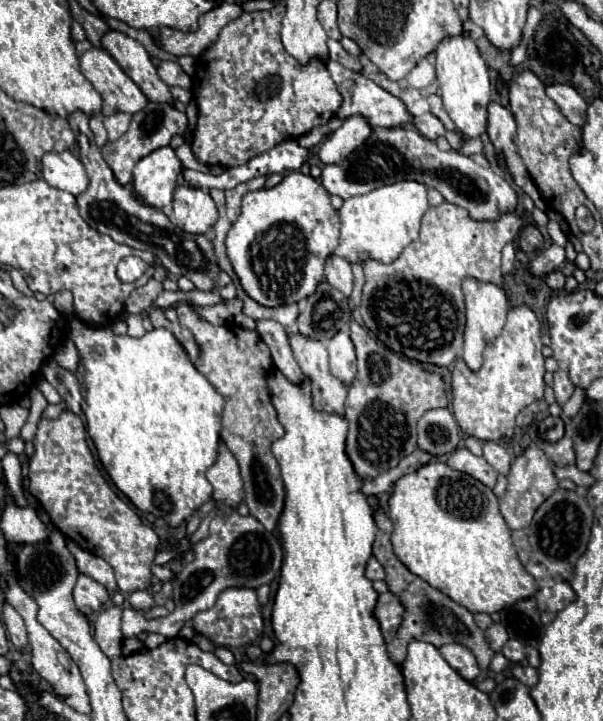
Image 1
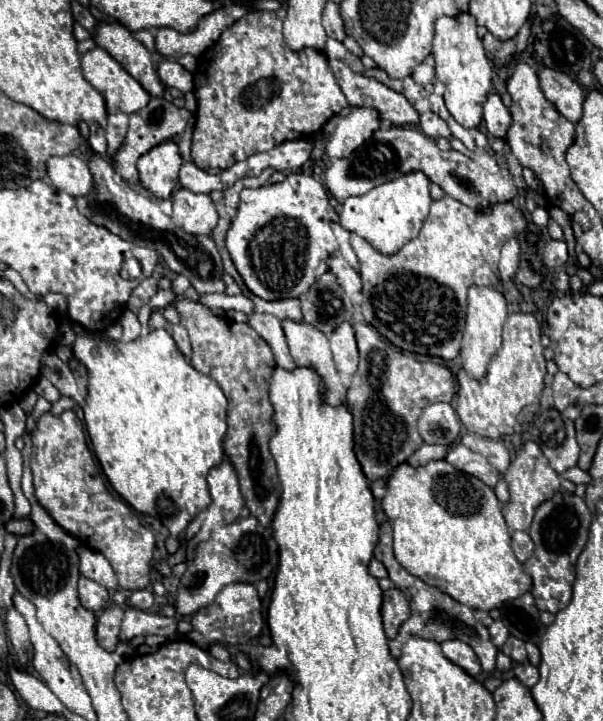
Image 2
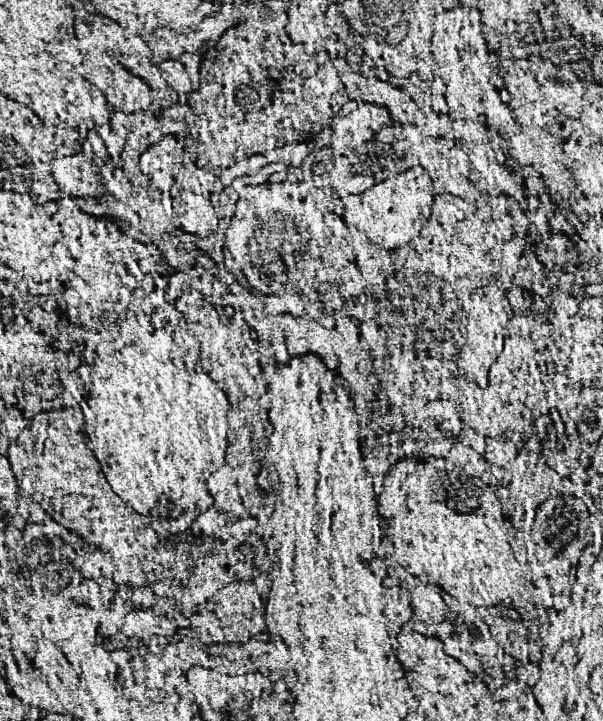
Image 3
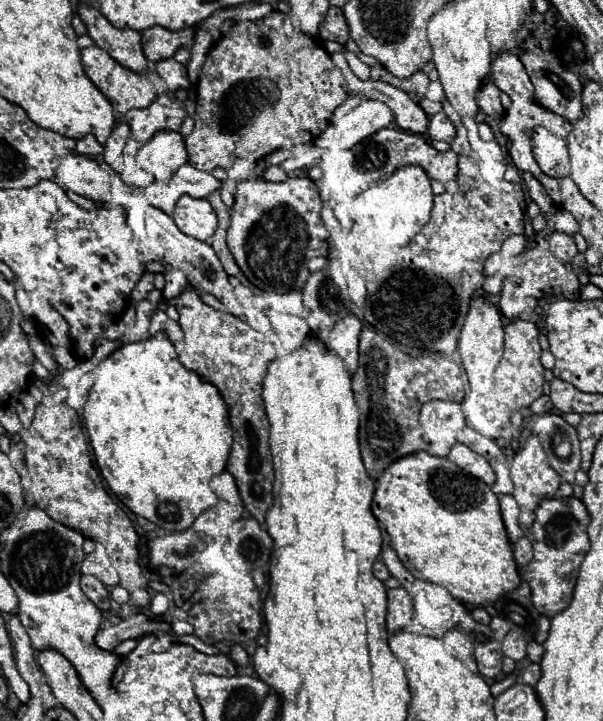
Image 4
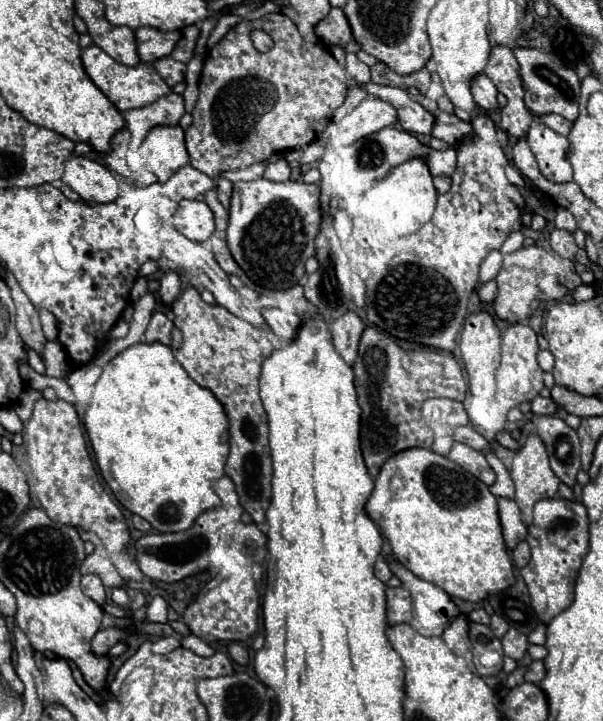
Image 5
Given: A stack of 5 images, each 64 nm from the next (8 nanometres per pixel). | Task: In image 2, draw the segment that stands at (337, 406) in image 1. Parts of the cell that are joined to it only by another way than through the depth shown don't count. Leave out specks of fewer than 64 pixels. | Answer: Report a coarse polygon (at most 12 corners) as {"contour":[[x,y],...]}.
{"contour":[[282,320],[294,362],[324,378],[326,402],[346,400],[326,334],[312,324]]}

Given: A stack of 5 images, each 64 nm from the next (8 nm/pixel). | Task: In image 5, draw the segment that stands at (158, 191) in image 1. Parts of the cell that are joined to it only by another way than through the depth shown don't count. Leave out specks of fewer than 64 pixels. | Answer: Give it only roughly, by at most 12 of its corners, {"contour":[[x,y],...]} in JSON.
{"contour":[[156,126],[138,148],[168,182],[190,162],[182,126]]}

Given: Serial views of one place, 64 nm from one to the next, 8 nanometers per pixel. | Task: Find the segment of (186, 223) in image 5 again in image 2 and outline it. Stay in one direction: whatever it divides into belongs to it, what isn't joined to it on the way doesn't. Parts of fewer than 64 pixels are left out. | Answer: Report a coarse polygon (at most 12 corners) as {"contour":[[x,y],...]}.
{"contour":[[172,192],[172,222],[212,234],[218,212],[208,194]]}

